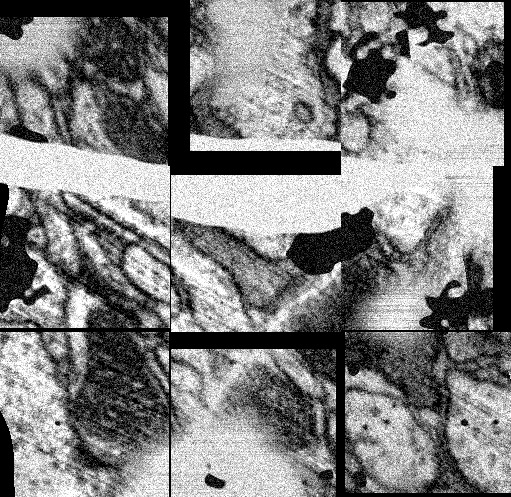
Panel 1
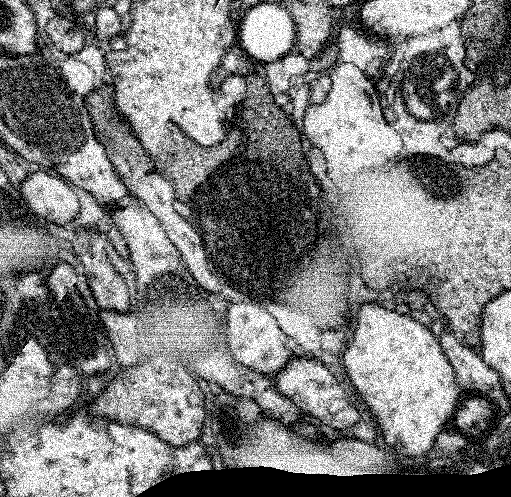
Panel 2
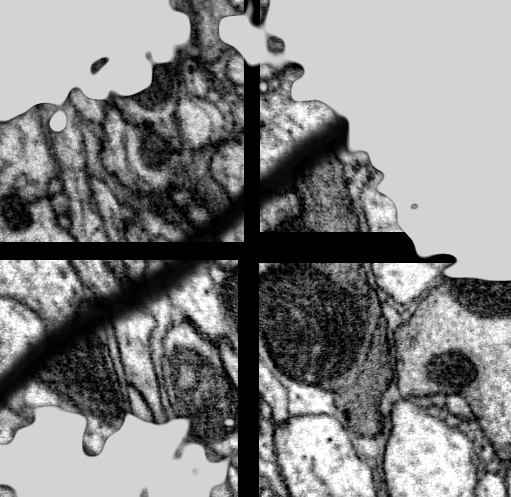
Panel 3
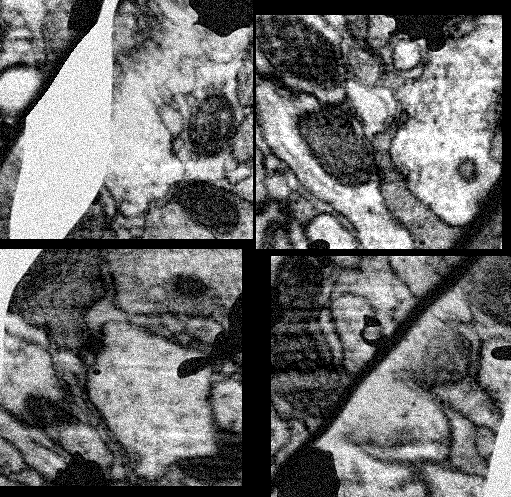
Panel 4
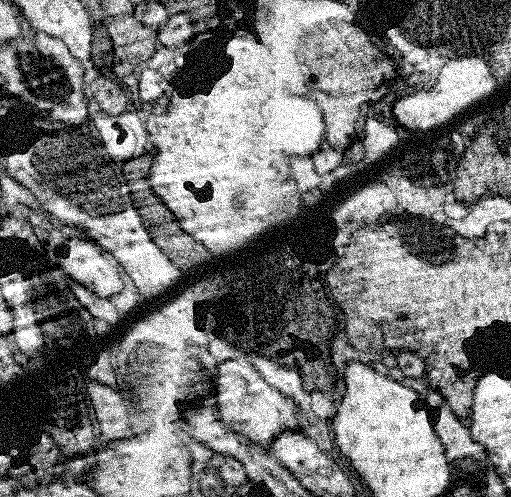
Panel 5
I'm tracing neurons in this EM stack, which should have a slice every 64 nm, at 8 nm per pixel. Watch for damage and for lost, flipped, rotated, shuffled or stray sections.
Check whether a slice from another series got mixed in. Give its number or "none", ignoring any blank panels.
none

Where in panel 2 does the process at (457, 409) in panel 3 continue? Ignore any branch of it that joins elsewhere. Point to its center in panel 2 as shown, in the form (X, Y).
(418, 300)

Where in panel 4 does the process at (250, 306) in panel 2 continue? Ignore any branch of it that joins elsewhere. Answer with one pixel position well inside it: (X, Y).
(12, 370)

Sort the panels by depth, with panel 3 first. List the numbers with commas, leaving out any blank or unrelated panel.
3, 1, 4, 5, 2

